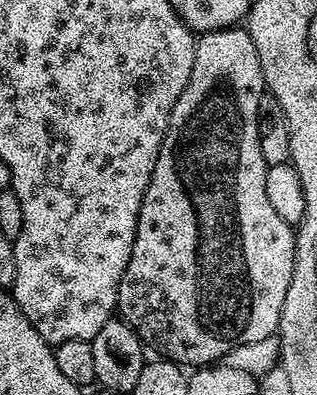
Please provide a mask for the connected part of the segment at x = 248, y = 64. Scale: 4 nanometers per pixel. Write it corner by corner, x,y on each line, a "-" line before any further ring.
240,25
223,27
221,31
210,31
197,38
194,69
190,69
190,81
186,81
186,89
182,89
182,97
178,97
170,113
168,132
162,141
158,161
154,165
154,173
144,194
142,209
138,213
134,249
118,285
116,311
119,318
129,323
145,344
153,343
163,358
171,359
188,369
215,364
238,345
275,336
280,326
282,301
286,301
286,289
290,289
290,277
296,264
296,232
293,224
278,217
278,212
270,206
270,201
266,198
266,173
269,166
262,157
260,148
260,97
265,91
258,49
254,49
254,41
247,29

